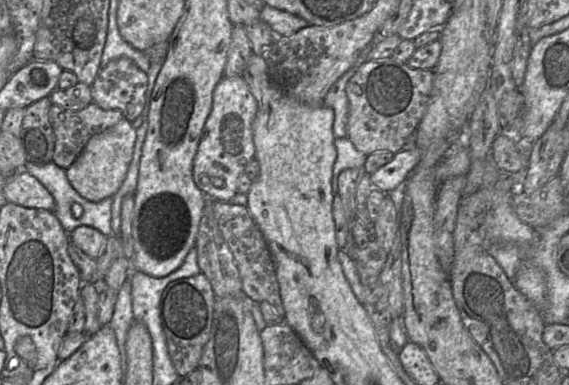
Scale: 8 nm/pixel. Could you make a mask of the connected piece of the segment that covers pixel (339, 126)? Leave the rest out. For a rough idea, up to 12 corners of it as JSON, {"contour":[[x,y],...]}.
{"contour":[[367,45],[354,66],[329,89],[323,104],[334,111],[335,138],[348,136],[346,85],[367,61]]}

